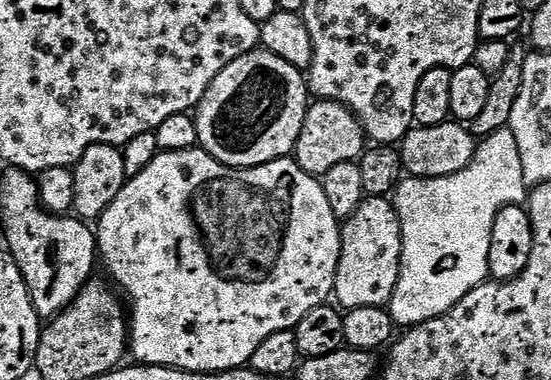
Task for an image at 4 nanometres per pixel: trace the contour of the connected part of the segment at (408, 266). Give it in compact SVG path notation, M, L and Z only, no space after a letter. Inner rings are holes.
M507 128L480 139L471 164L467 164L463 172L438 178L402 177L391 198L401 221L399 280L387 307L394 323L398 327L408 328L439 318L452 306L459 304L467 292L485 285L489 278L491 228L495 224L495 216L499 216L503 208L524 203L526 198L527 183L523 176L521 153L515 144L515 136Z

